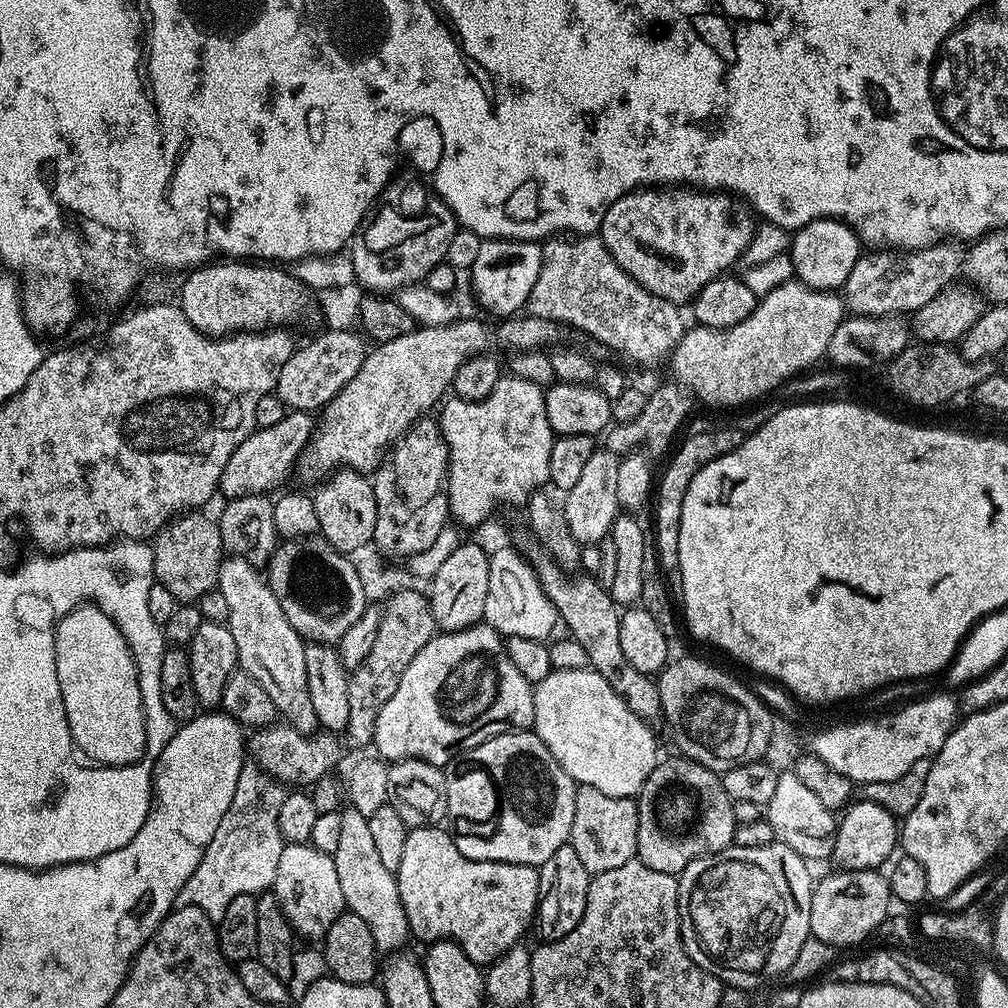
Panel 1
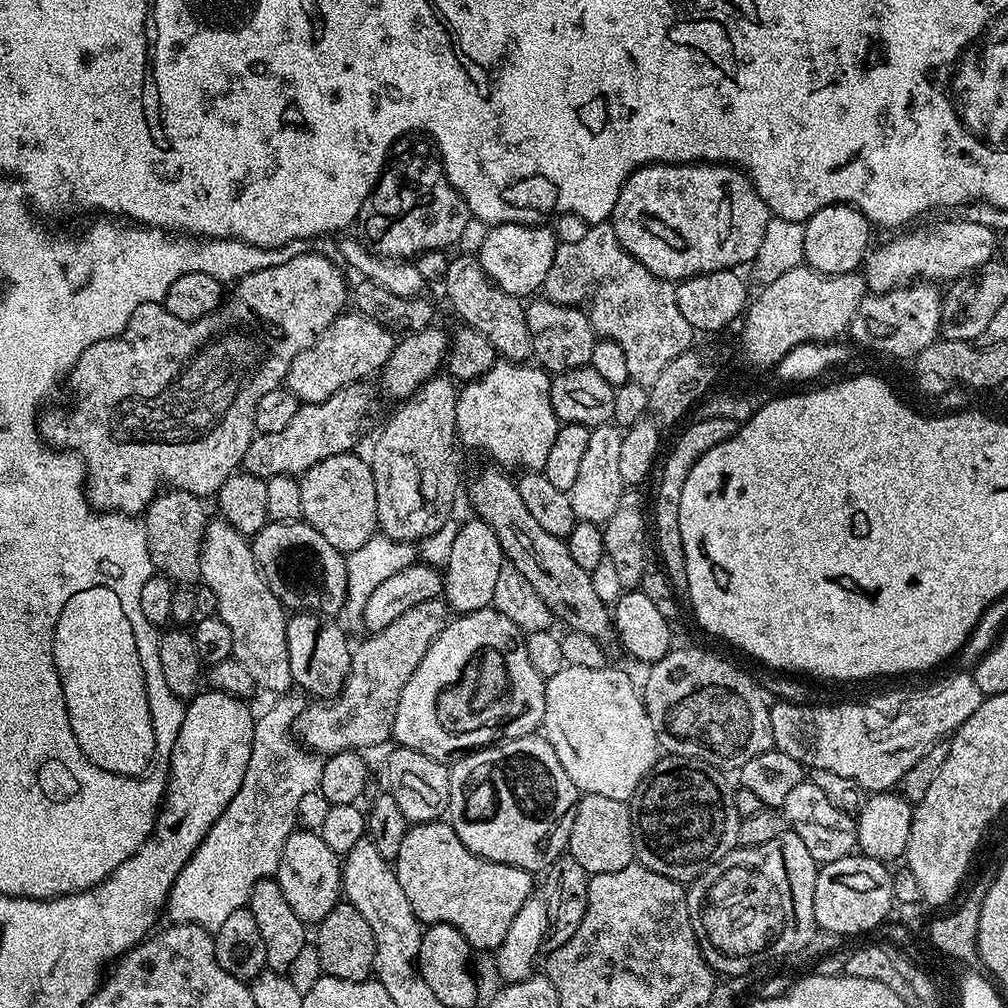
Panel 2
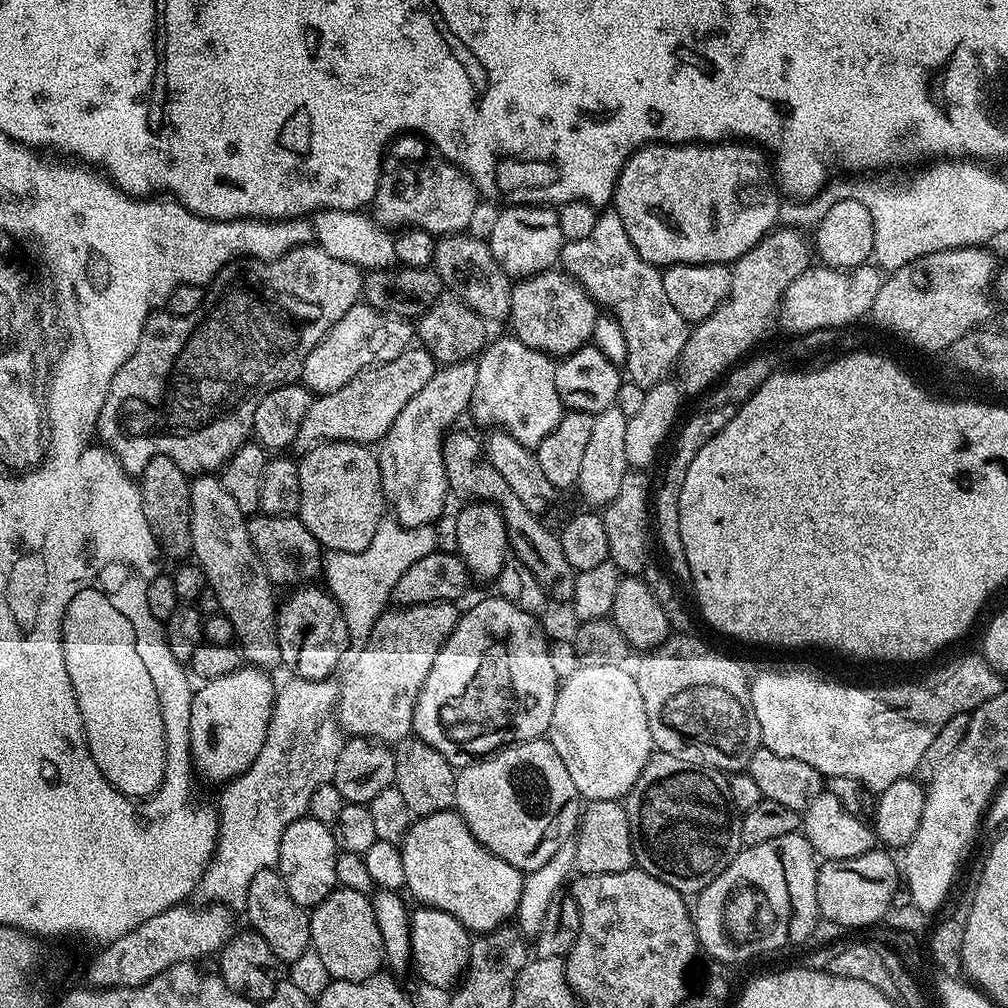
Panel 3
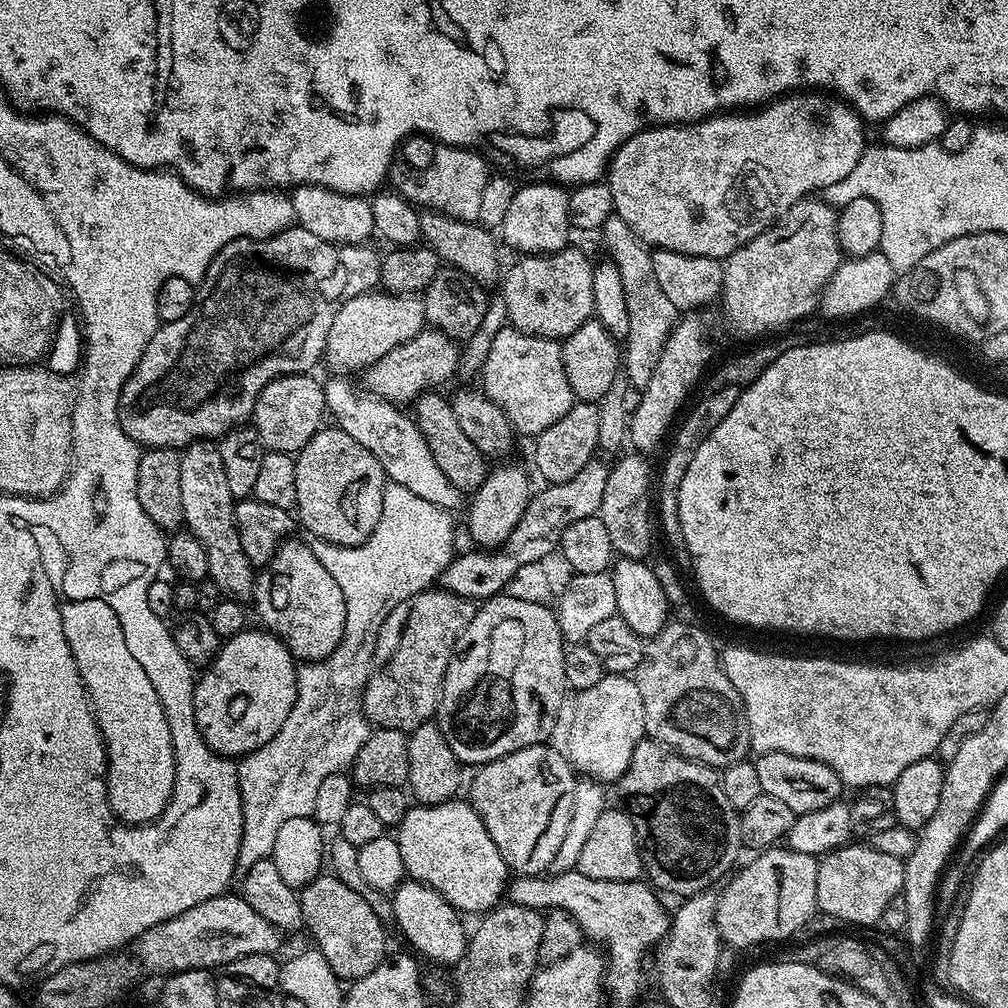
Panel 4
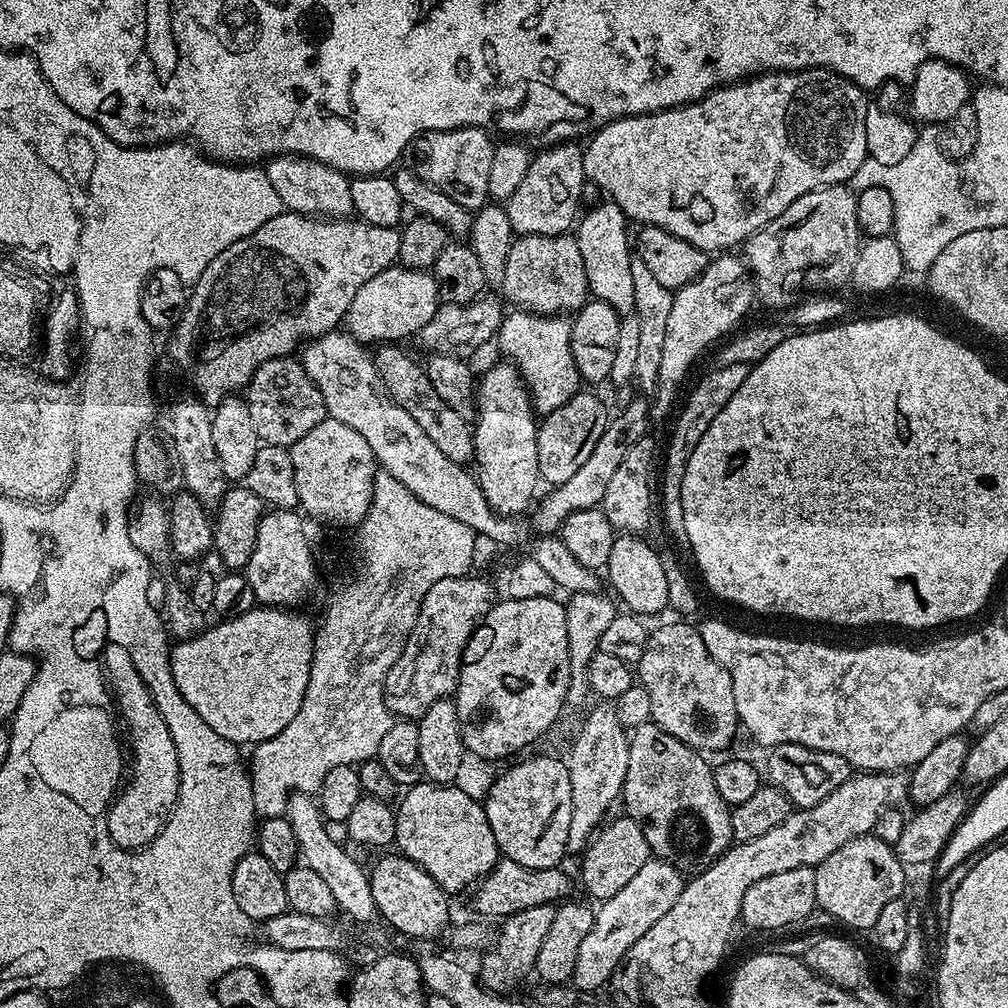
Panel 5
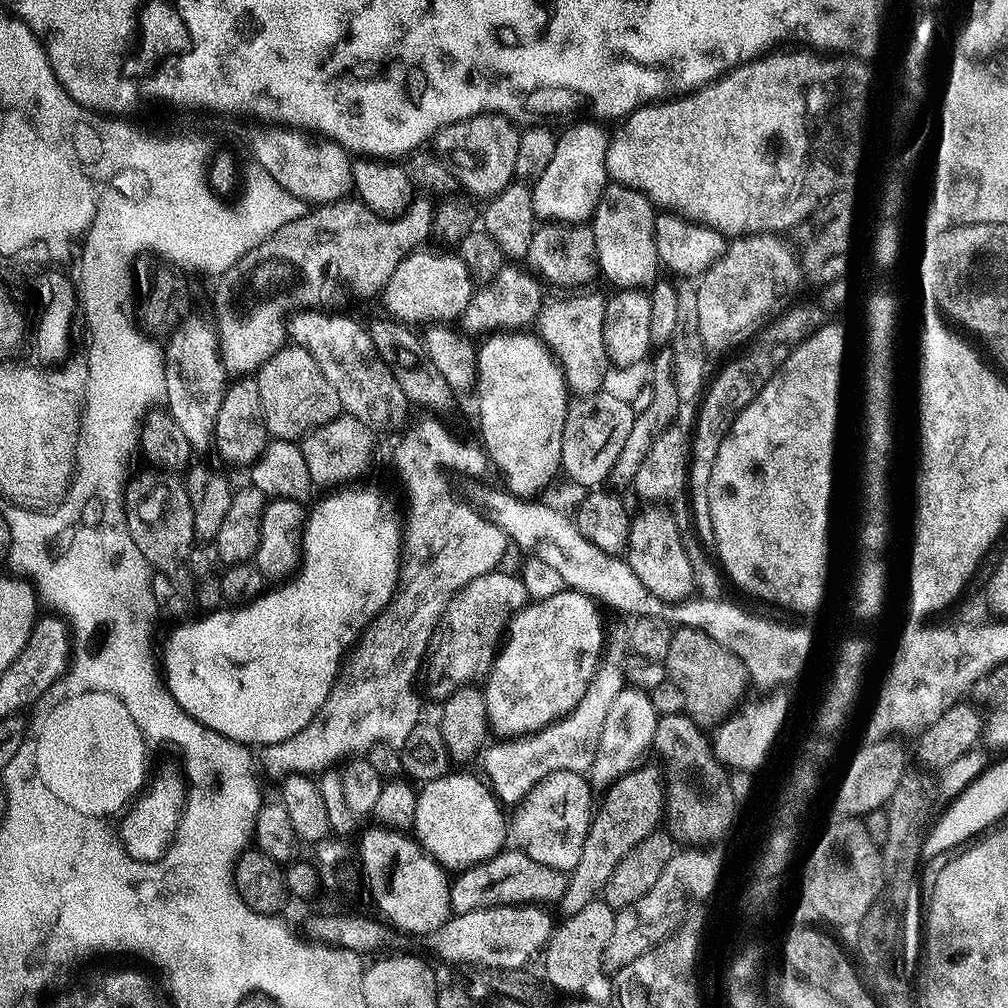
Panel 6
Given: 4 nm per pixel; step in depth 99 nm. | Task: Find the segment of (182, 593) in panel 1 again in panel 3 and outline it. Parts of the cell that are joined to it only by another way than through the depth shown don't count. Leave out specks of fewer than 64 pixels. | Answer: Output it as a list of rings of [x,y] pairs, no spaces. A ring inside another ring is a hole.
[[[155,456],[146,462],[138,483],[142,510],[146,514],[146,522],[150,522],[150,530],[160,545],[161,553],[165,557],[187,557],[192,550],[189,477],[180,469],[178,462],[174,462],[174,458]]]

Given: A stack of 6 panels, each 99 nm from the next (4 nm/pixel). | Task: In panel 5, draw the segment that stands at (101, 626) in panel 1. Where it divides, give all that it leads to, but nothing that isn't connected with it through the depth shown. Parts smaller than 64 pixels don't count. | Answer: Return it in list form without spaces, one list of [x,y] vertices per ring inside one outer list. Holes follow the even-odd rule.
[[[109,643],[107,647],[104,658],[102,657],[103,670],[114,693],[115,703],[120,703],[120,712],[128,723],[128,732],[132,735],[132,756],[136,759],[136,769],[133,770],[128,785],[126,780],[107,811],[108,832],[119,848],[139,850],[147,848],[153,838],[164,829],[164,822],[180,797],[178,750],[132,659],[124,649],[114,643]]]

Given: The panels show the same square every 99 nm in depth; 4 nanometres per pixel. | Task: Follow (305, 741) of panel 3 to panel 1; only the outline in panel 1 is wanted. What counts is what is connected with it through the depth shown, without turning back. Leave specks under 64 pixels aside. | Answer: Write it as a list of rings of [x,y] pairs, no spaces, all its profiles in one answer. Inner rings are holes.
[[[255,762],[245,763],[242,774],[238,774],[234,802],[230,802],[230,810],[222,814],[218,831],[210,838],[202,862],[198,862],[198,870],[194,870],[186,886],[182,886],[180,904],[198,906],[202,914],[218,922],[234,898],[264,894],[272,888],[278,874],[278,858],[282,858],[286,843],[278,826],[278,810],[282,810],[285,795],[285,785],[280,781],[265,774]]]

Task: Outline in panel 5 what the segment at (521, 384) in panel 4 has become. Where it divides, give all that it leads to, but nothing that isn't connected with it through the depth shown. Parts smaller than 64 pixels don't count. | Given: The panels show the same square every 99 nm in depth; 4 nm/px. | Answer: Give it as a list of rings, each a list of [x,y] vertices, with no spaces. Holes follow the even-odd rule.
[[[512,310],[500,323],[500,348],[520,372],[537,413],[558,410],[571,396],[581,391],[582,381],[572,353],[571,334],[571,323],[563,315],[537,316],[534,312]]]

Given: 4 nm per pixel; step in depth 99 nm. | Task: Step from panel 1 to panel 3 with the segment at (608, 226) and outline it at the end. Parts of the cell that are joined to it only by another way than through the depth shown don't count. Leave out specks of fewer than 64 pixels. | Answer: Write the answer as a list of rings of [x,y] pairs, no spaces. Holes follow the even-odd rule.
[[[751,142],[648,144],[622,166],[614,193],[614,211],[622,218],[634,250],[657,266],[731,265],[777,227],[781,203],[781,193],[770,175],[769,157]]]

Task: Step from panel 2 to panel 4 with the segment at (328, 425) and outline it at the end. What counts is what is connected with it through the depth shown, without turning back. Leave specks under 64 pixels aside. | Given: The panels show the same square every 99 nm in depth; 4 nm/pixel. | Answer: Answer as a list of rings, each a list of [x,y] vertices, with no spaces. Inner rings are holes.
[[[426,326],[414,334],[410,342],[402,342],[402,346],[394,346],[390,354],[382,354],[382,358],[378,358],[378,362],[371,364],[363,373],[363,383],[367,391],[375,396],[381,396],[397,406],[408,406],[424,393],[439,389],[439,384],[446,383],[455,374],[456,368],[458,372],[462,364],[461,353],[462,348],[457,341],[436,328]]]

